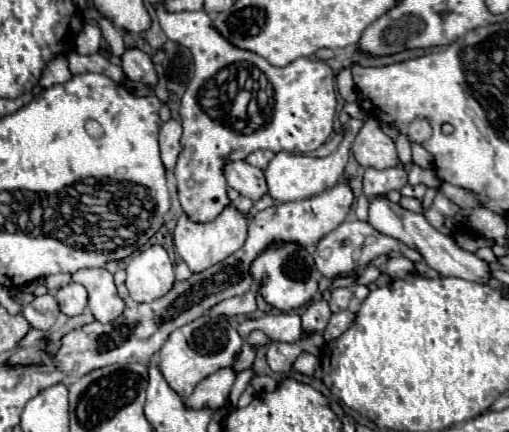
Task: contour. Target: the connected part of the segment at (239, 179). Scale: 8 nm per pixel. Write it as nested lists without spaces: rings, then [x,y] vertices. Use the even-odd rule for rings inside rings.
[[[245,160],[227,162],[223,166],[225,180],[231,188],[235,188],[241,196],[247,196],[251,200],[259,200],[265,194],[265,176],[263,170],[253,168]]]

